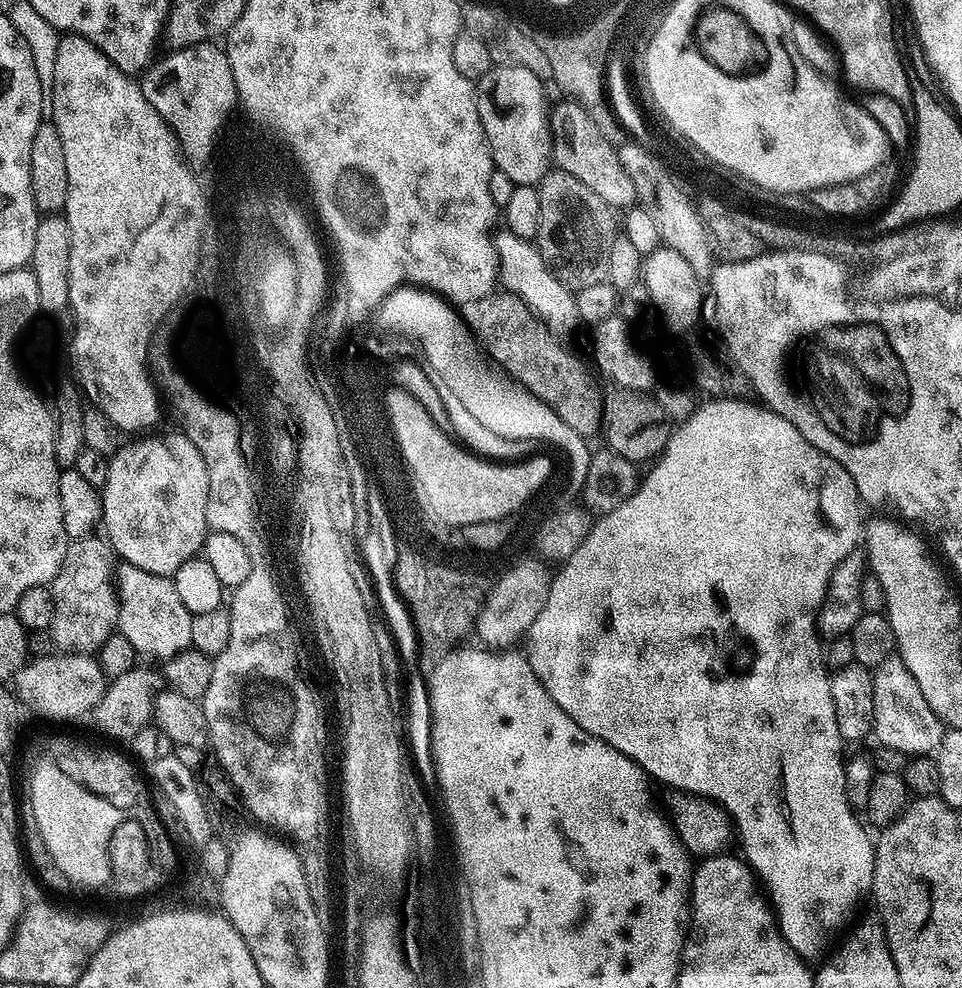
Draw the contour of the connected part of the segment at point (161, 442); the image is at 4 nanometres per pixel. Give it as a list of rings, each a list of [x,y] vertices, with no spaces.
[[[141,437],[135,440],[121,445],[119,451],[109,457],[106,486],[101,491],[101,523],[106,528],[104,534],[113,553],[121,561],[147,573],[171,577],[186,560],[193,559],[203,549],[208,533],[209,471],[199,448],[186,437]]]

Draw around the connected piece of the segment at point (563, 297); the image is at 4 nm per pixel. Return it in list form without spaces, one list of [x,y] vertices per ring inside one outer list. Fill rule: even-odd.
[[[500,230],[495,233],[494,243],[498,280],[503,291],[516,295],[557,338],[565,338],[575,328],[581,327],[575,295],[548,269],[546,262],[540,257],[540,249],[533,241],[523,240],[518,238],[518,234]]]

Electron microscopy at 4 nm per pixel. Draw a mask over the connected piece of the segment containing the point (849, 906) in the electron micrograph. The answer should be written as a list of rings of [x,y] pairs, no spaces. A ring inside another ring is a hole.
[[[708,400],[705,404],[703,401],[697,407],[696,412],[690,414],[690,418],[679,421],[678,427],[668,439],[667,446],[649,467],[653,468],[645,476],[643,473],[642,479],[636,485],[636,492],[630,494],[630,498],[626,498],[626,502],[622,502],[614,510],[610,510],[610,514],[599,517],[589,527],[588,536],[580,543],[578,550],[574,550],[574,554],[570,554],[570,558],[563,561],[557,568],[557,577],[550,585],[549,601],[546,602],[542,614],[538,614],[538,618],[532,623],[530,659],[534,674],[540,679],[542,686],[550,694],[550,698],[554,698],[554,702],[558,702],[558,706],[562,706],[562,710],[566,710],[566,714],[570,714],[570,718],[574,718],[574,722],[578,722],[578,726],[582,726],[582,730],[586,730],[586,734],[594,734],[594,738],[606,742],[606,746],[614,746],[614,750],[626,754],[626,758],[633,760],[653,781],[661,780],[662,783],[669,784],[667,787],[672,790],[691,792],[694,796],[704,796],[706,799],[714,801],[715,804],[719,804],[727,812],[729,821],[734,825],[734,832],[738,840],[740,836],[741,850],[739,849],[739,851],[748,867],[752,869],[755,879],[759,881],[766,893],[766,899],[775,915],[776,926],[780,929],[781,936],[793,950],[804,957],[805,961],[812,962],[812,959],[831,942],[832,935],[851,918],[856,903],[863,896],[867,897],[874,887],[872,879],[876,865],[876,845],[873,837],[871,835],[868,837],[867,830],[869,831],[869,829],[866,827],[865,821],[861,817],[861,821],[856,817],[856,812],[852,809],[853,801],[848,795],[846,755],[844,756],[846,742],[838,730],[838,718],[836,717],[834,694],[832,693],[832,677],[830,668],[824,665],[824,648],[820,645],[822,636],[817,629],[817,613],[823,607],[828,596],[828,585],[835,568],[861,543],[860,508],[862,509],[862,501],[854,486],[854,478],[850,478],[850,474],[846,474],[846,470],[842,466],[838,466],[838,462],[834,462],[834,458],[822,454],[810,442],[806,442],[806,438],[802,438],[802,434],[798,434],[796,427],[790,422],[786,422],[786,418],[782,418],[767,406],[756,404],[747,404],[744,400]]]

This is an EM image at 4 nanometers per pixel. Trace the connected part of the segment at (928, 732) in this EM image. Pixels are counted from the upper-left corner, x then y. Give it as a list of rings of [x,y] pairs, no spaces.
[[[899,654],[886,658],[886,662],[882,662],[875,668],[872,672],[872,685],[874,686],[872,726],[874,736],[880,739],[879,743],[895,752],[903,752],[908,758],[935,753],[945,734],[945,725],[936,717],[934,710],[930,710],[930,702],[926,702],[922,690],[918,690],[918,682],[914,682],[914,674],[910,674],[910,670],[906,670],[906,662],[902,662]]]

